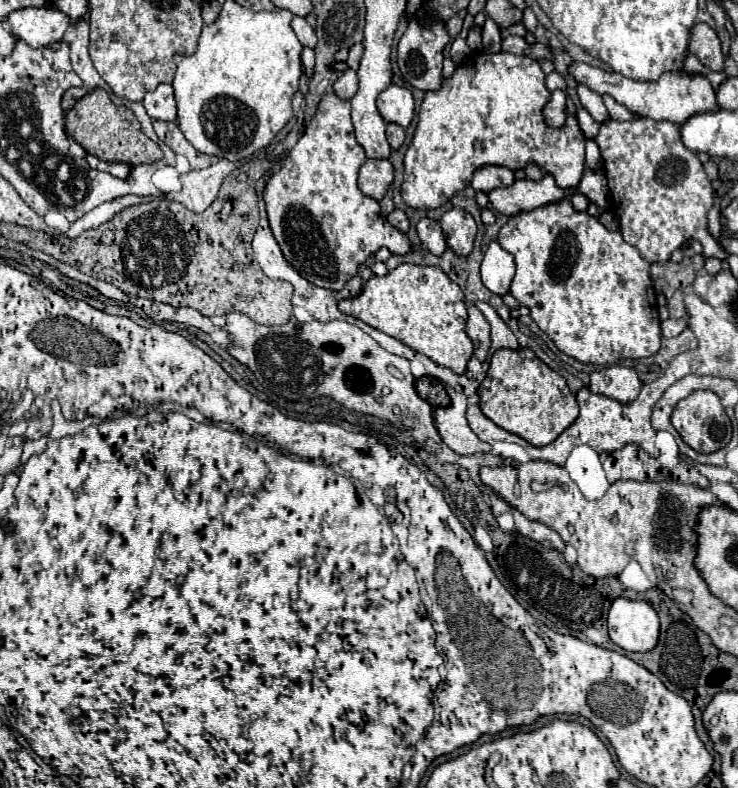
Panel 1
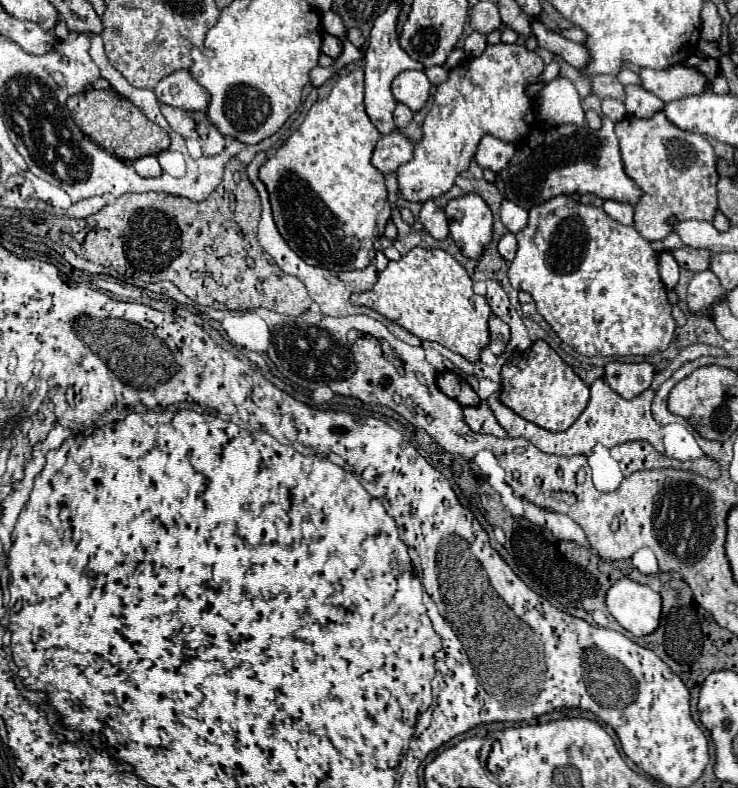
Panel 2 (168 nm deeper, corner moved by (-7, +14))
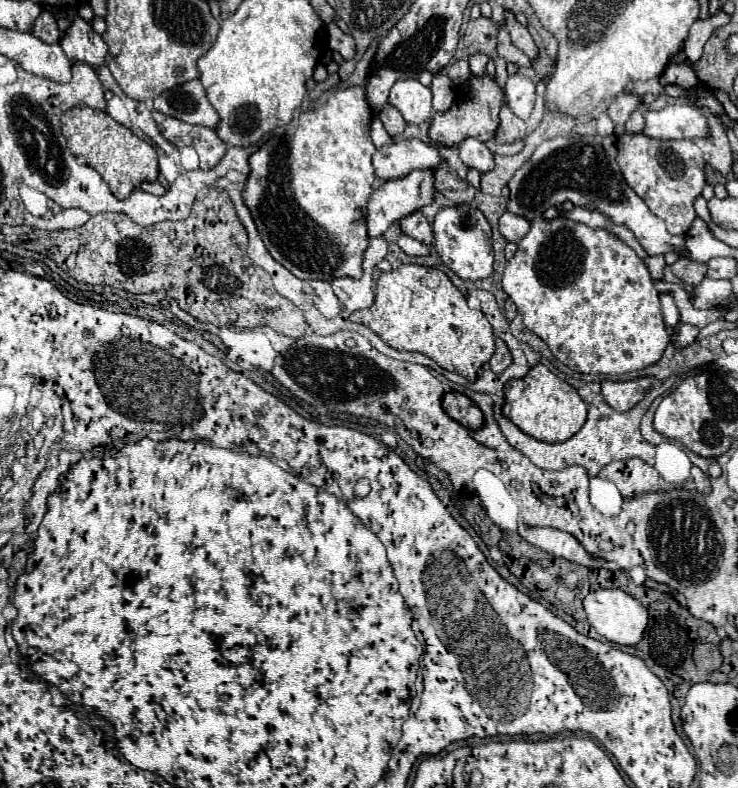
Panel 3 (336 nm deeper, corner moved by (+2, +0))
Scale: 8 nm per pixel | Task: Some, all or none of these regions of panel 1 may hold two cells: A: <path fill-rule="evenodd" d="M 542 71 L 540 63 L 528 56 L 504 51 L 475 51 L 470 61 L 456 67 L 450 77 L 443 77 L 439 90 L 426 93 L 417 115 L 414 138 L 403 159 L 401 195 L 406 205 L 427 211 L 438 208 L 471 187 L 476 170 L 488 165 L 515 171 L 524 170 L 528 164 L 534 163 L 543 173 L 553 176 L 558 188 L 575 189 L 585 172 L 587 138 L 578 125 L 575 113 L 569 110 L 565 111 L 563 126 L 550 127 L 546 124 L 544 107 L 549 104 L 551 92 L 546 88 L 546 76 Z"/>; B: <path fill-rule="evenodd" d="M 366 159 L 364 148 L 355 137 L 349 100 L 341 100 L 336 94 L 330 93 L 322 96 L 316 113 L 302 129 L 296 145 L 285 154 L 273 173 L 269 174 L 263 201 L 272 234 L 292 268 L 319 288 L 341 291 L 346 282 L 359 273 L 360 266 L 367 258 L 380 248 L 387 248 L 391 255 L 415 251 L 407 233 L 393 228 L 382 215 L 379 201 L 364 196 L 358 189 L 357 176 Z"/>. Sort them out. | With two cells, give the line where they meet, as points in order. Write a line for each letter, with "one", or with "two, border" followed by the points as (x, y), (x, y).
A: one
B: one

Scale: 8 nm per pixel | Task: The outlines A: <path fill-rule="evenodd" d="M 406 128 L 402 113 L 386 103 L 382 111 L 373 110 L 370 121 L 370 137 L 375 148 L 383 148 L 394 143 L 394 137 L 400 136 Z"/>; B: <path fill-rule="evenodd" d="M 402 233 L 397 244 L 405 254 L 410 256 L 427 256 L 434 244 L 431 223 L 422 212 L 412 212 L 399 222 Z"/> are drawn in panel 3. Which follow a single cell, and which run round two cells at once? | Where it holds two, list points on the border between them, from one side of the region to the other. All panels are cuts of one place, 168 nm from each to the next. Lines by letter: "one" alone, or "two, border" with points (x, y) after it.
A: two, border (379, 111), (381, 124), (392, 139)
B: two, border (403, 233), (417, 239), (431, 247)

